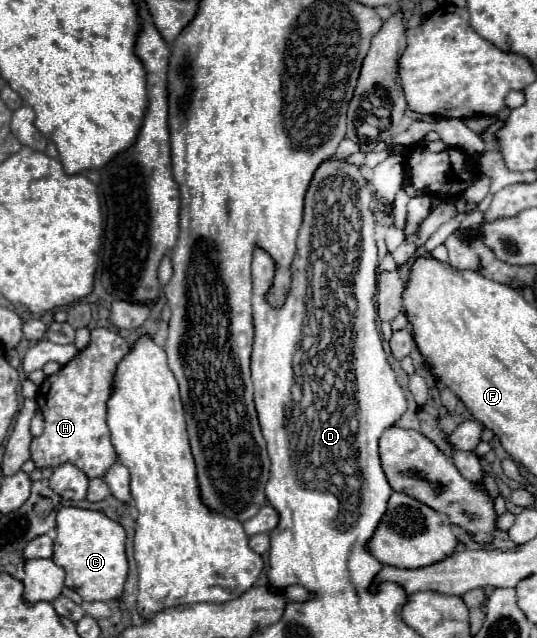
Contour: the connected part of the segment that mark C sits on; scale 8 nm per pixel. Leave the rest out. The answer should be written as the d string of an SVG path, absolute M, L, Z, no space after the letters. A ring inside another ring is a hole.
M60 508L56 516L56 540L52 560L66 570L66 586L76 590L86 602L116 600L122 594L128 574L128 560L124 552L126 532L110 520L104 512L84 508Z

